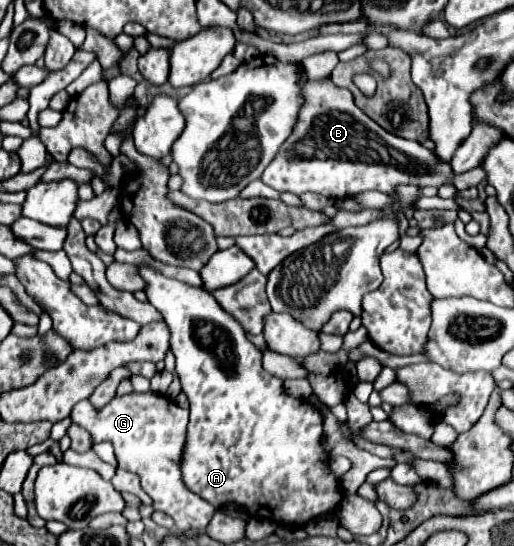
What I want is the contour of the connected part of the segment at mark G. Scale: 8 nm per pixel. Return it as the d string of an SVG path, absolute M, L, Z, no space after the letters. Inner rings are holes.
M130 392L126 396L114 396L114 400L104 408L94 408L88 400L82 400L74 406L70 418L90 434L92 444L112 442L118 466L140 476L140 484L152 498L154 510L172 516L180 530L204 530L208 526L214 516L214 506L186 490L178 472L178 458L182 456L188 426L188 410L154 392Z

